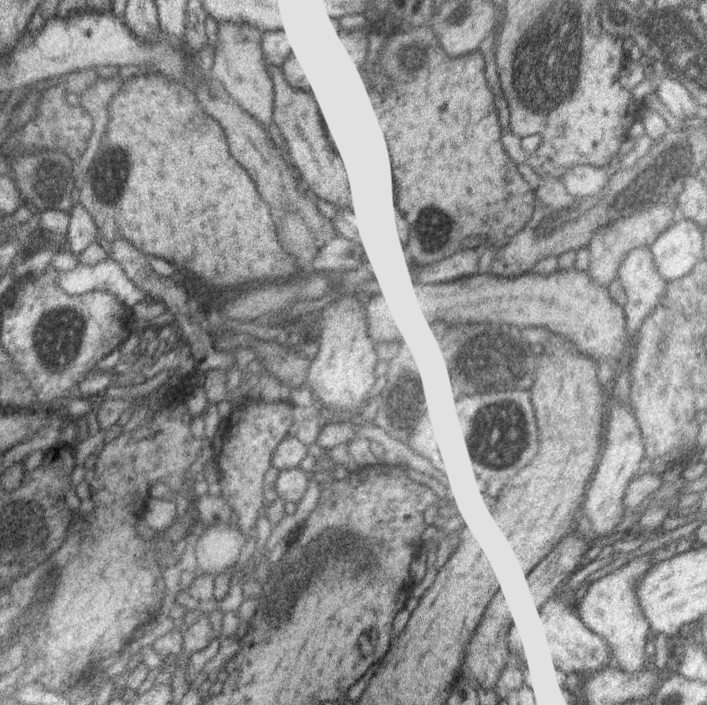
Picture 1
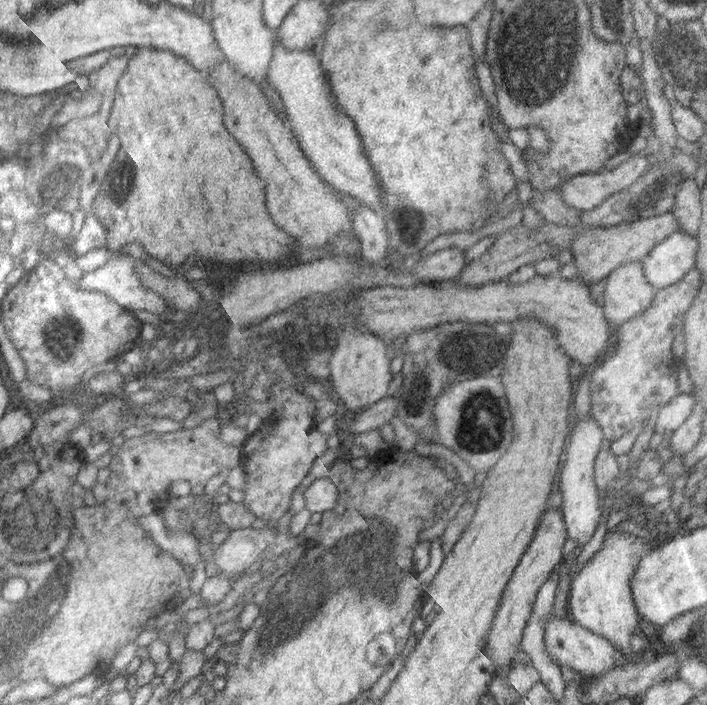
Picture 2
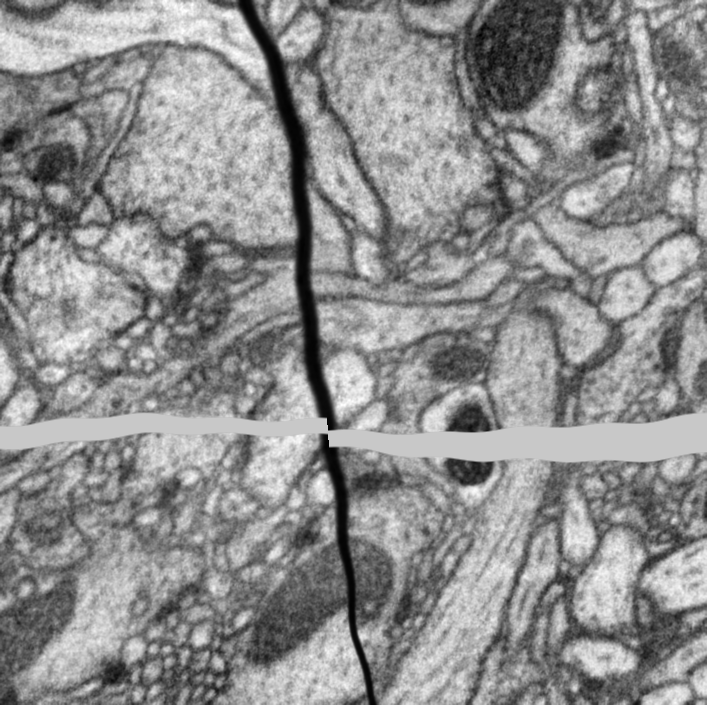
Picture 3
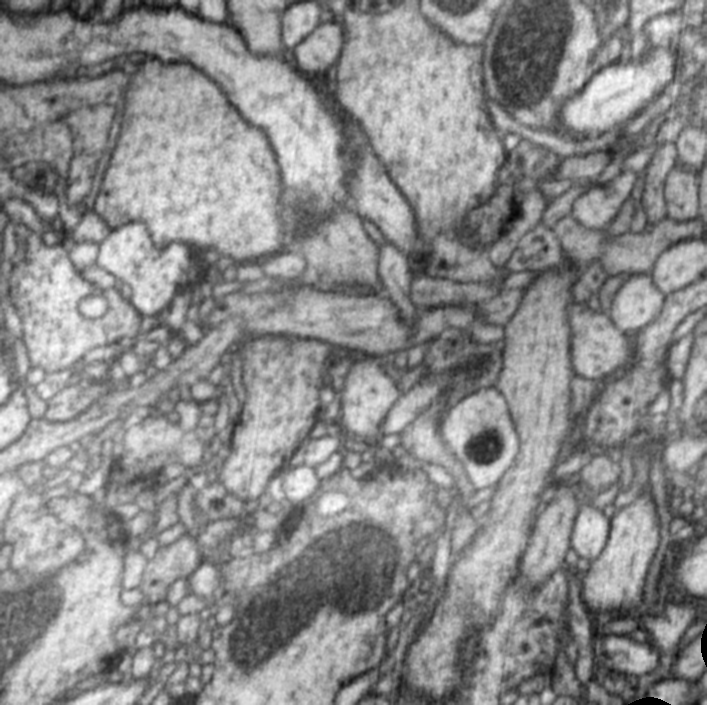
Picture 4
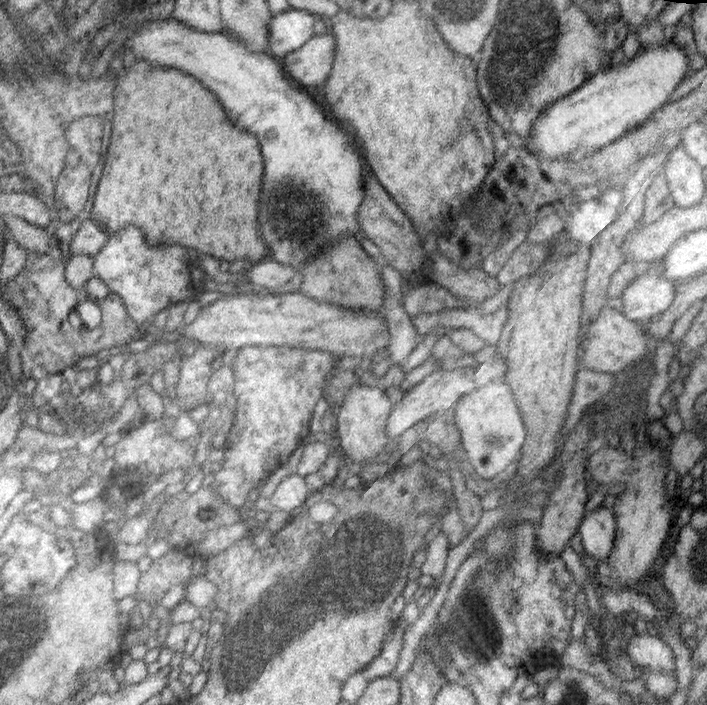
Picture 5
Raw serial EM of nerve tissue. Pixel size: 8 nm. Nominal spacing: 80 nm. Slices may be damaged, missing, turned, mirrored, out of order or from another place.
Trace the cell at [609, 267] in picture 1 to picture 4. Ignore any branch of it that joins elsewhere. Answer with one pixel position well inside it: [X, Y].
[634, 253]

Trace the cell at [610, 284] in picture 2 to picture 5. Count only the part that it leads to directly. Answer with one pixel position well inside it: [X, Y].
[650, 295]

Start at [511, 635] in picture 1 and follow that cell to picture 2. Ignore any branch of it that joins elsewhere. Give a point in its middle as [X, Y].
[569, 645]

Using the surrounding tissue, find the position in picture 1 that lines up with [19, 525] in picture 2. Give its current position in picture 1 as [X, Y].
[6, 533]

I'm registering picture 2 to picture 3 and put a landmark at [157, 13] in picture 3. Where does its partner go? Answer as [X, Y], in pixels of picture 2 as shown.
[124, 14]

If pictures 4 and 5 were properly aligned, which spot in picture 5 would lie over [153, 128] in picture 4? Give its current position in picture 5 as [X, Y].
[146, 137]

